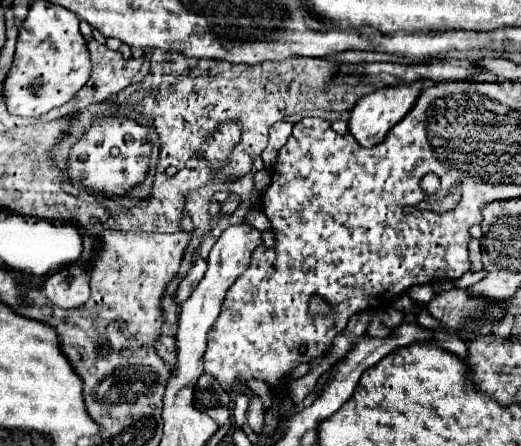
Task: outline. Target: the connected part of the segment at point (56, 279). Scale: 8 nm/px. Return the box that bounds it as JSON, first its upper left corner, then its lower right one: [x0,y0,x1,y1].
[44,264,90,307]

